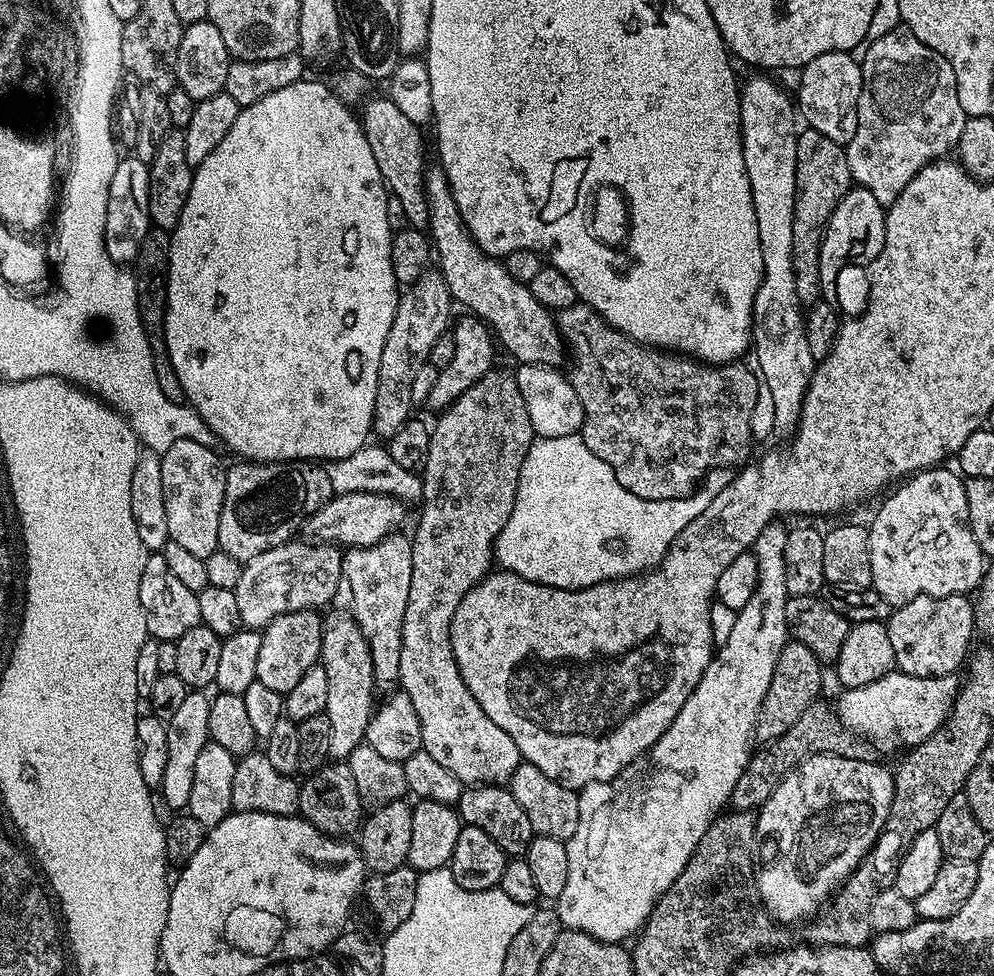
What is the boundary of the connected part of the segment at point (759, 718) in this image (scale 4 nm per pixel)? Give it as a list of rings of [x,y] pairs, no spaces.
[[[790,642],[778,654],[778,666],[774,666],[774,678],[770,678],[770,690],[766,690],[766,698],[762,702],[760,712],[756,716],[755,735],[761,736],[761,741],[775,740],[777,736],[786,734],[798,718],[809,708],[817,703],[820,692],[820,683],[824,676],[820,673],[821,660],[810,649],[801,644]]]

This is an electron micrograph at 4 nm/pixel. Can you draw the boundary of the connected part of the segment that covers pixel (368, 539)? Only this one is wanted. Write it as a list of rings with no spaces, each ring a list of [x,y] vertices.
[[[342,492],[333,495],[306,521],[306,532],[313,541],[323,542],[341,549],[365,548],[393,535],[404,520],[405,501],[384,492]]]

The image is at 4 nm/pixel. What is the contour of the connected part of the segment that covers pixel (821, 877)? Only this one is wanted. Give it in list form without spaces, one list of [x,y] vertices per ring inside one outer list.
[[[822,752],[818,756],[808,756],[802,761],[801,764],[796,765],[796,767],[791,768],[787,774],[782,778],[782,782],[778,782],[778,786],[773,790],[770,794],[770,798],[767,802],[758,809],[758,815],[756,818],[756,834],[759,837],[760,841],[758,844],[758,867],[755,869],[756,874],[756,885],[758,886],[758,894],[760,895],[760,901],[764,904],[764,909],[771,914],[773,920],[785,925],[785,926],[793,926],[792,924],[796,924],[799,920],[805,920],[805,922],[811,921],[813,917],[817,915],[827,905],[830,897],[839,889],[840,885],[843,884],[846,877],[848,877],[857,866],[860,865],[861,862],[864,860],[864,855],[867,854],[868,851],[872,849],[874,846],[874,842],[878,838],[878,834],[884,828],[884,823],[886,822],[886,818],[890,814],[890,802],[894,798],[894,776],[891,771],[888,772],[886,769],[883,768],[880,764],[875,764],[872,760],[860,760],[864,758],[857,758],[855,755],[852,754],[833,754],[831,752]]]

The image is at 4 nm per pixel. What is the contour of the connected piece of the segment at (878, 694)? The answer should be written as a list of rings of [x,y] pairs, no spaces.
[[[897,670],[866,686],[844,688],[834,703],[834,716],[853,737],[869,745],[896,748],[901,744],[904,750],[911,750],[937,732],[952,713],[958,691],[956,679],[955,675],[918,678]]]

